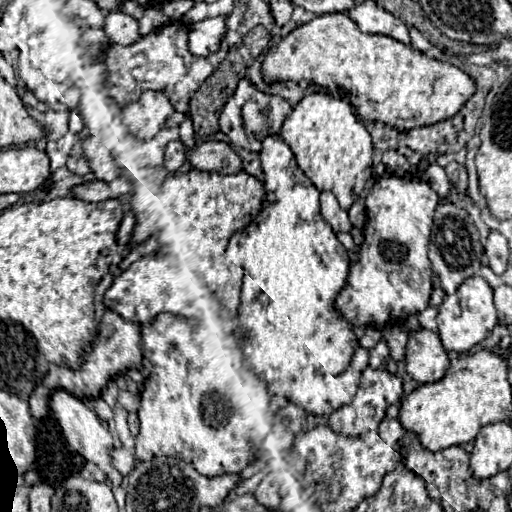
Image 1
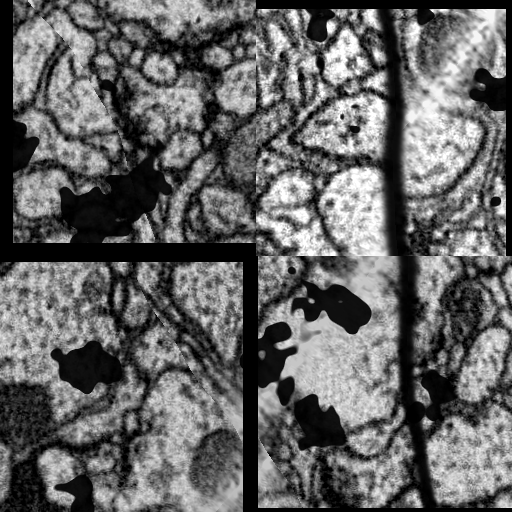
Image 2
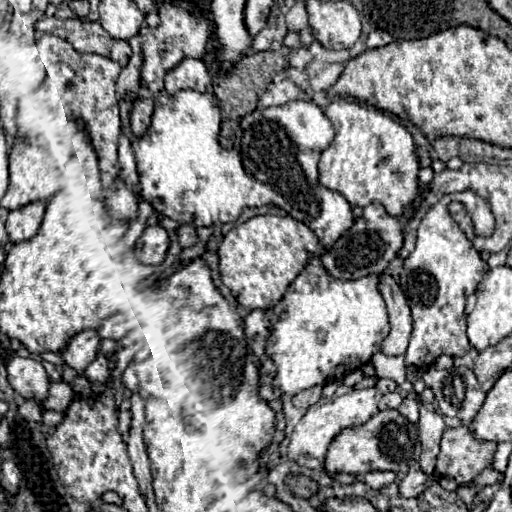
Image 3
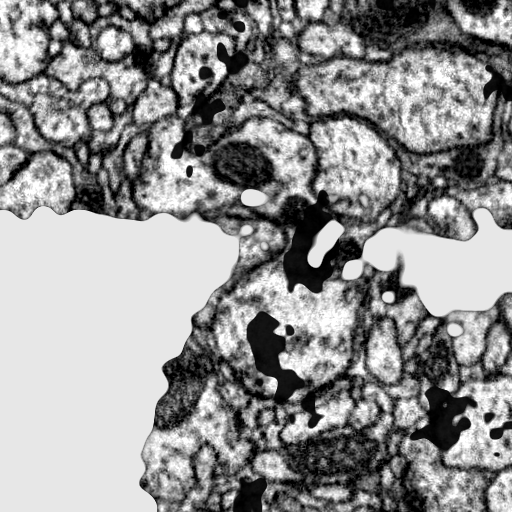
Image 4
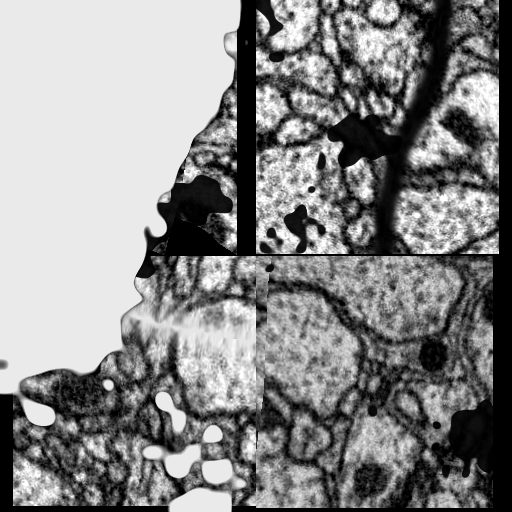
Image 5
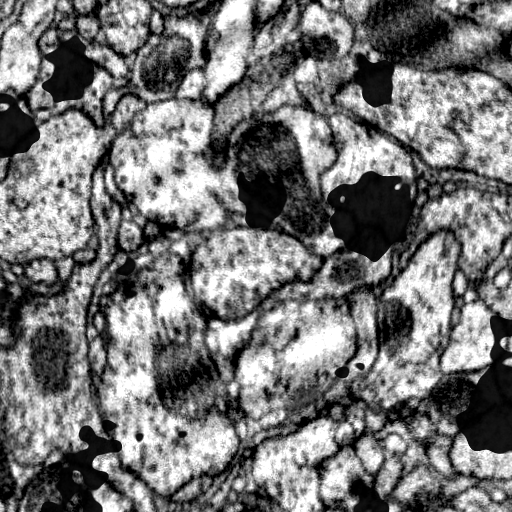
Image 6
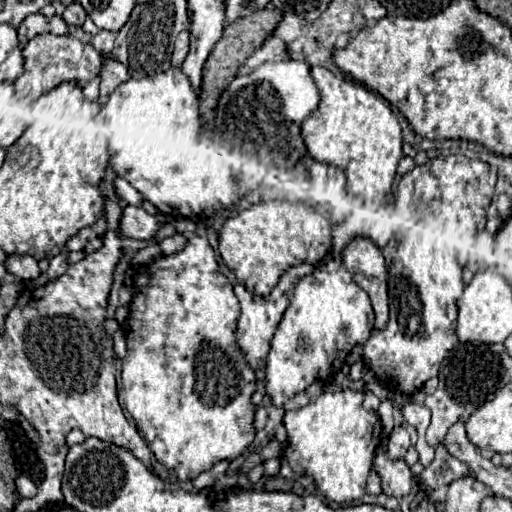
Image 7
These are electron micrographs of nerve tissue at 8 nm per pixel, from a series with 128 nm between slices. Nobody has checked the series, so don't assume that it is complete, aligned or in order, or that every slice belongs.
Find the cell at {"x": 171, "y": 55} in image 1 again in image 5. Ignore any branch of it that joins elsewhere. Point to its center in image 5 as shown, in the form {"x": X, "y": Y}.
{"x": 385, "y": 55}

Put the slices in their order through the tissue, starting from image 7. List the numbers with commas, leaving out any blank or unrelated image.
7, 6, 3, 4, 5, 2, 1

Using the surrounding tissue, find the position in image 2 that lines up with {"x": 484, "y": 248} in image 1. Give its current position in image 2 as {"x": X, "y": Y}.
{"x": 504, "y": 304}

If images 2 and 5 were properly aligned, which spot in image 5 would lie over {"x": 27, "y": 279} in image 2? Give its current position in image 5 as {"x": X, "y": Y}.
{"x": 261, "y": 170}

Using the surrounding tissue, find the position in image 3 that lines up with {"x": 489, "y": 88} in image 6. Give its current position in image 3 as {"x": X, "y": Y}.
{"x": 492, "y": 45}

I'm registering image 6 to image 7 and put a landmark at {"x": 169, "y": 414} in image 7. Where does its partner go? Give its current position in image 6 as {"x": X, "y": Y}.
{"x": 154, "y": 424}

